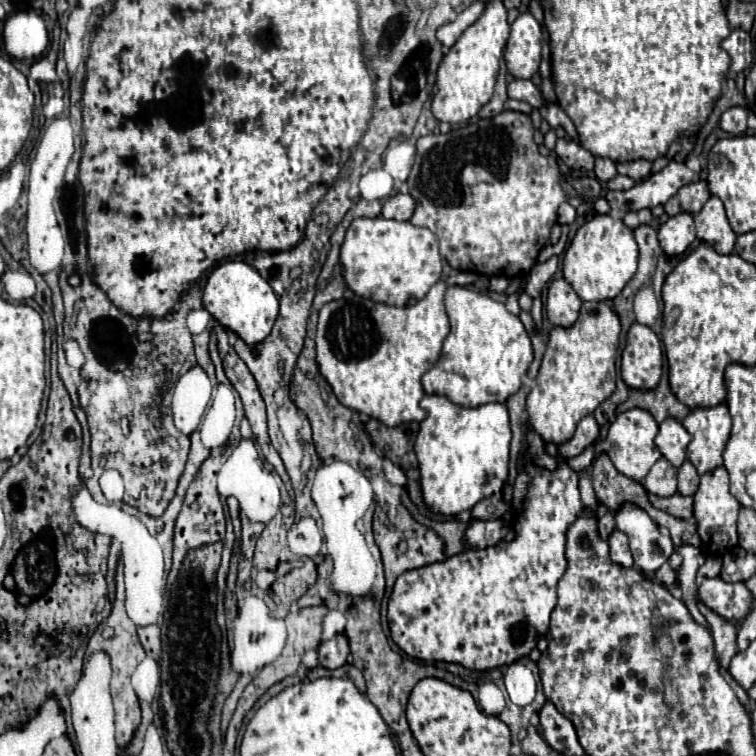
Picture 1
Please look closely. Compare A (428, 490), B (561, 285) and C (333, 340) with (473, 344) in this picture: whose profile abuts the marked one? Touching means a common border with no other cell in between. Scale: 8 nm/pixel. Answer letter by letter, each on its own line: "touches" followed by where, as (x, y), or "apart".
A: touches (461, 405)
B: apart
C: touches (442, 342)

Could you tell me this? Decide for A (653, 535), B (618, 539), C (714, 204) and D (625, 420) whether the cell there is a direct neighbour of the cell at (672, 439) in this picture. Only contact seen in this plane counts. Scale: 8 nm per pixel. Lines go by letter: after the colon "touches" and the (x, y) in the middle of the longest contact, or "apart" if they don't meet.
A: apart
B: apart
C: apart
D: touches (655, 441)

